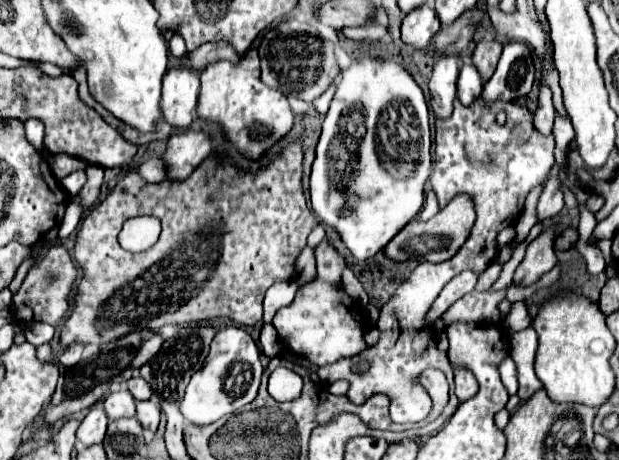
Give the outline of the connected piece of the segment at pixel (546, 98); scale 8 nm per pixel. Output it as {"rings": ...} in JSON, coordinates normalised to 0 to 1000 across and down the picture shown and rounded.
{"rings":[[[872,180],[872,228],[863,246],[863,276],[879,293],[892,289],[895,250],[898,250],[898,241],[895,241],[895,228],[892,228],[892,198],[882,180]]]}

